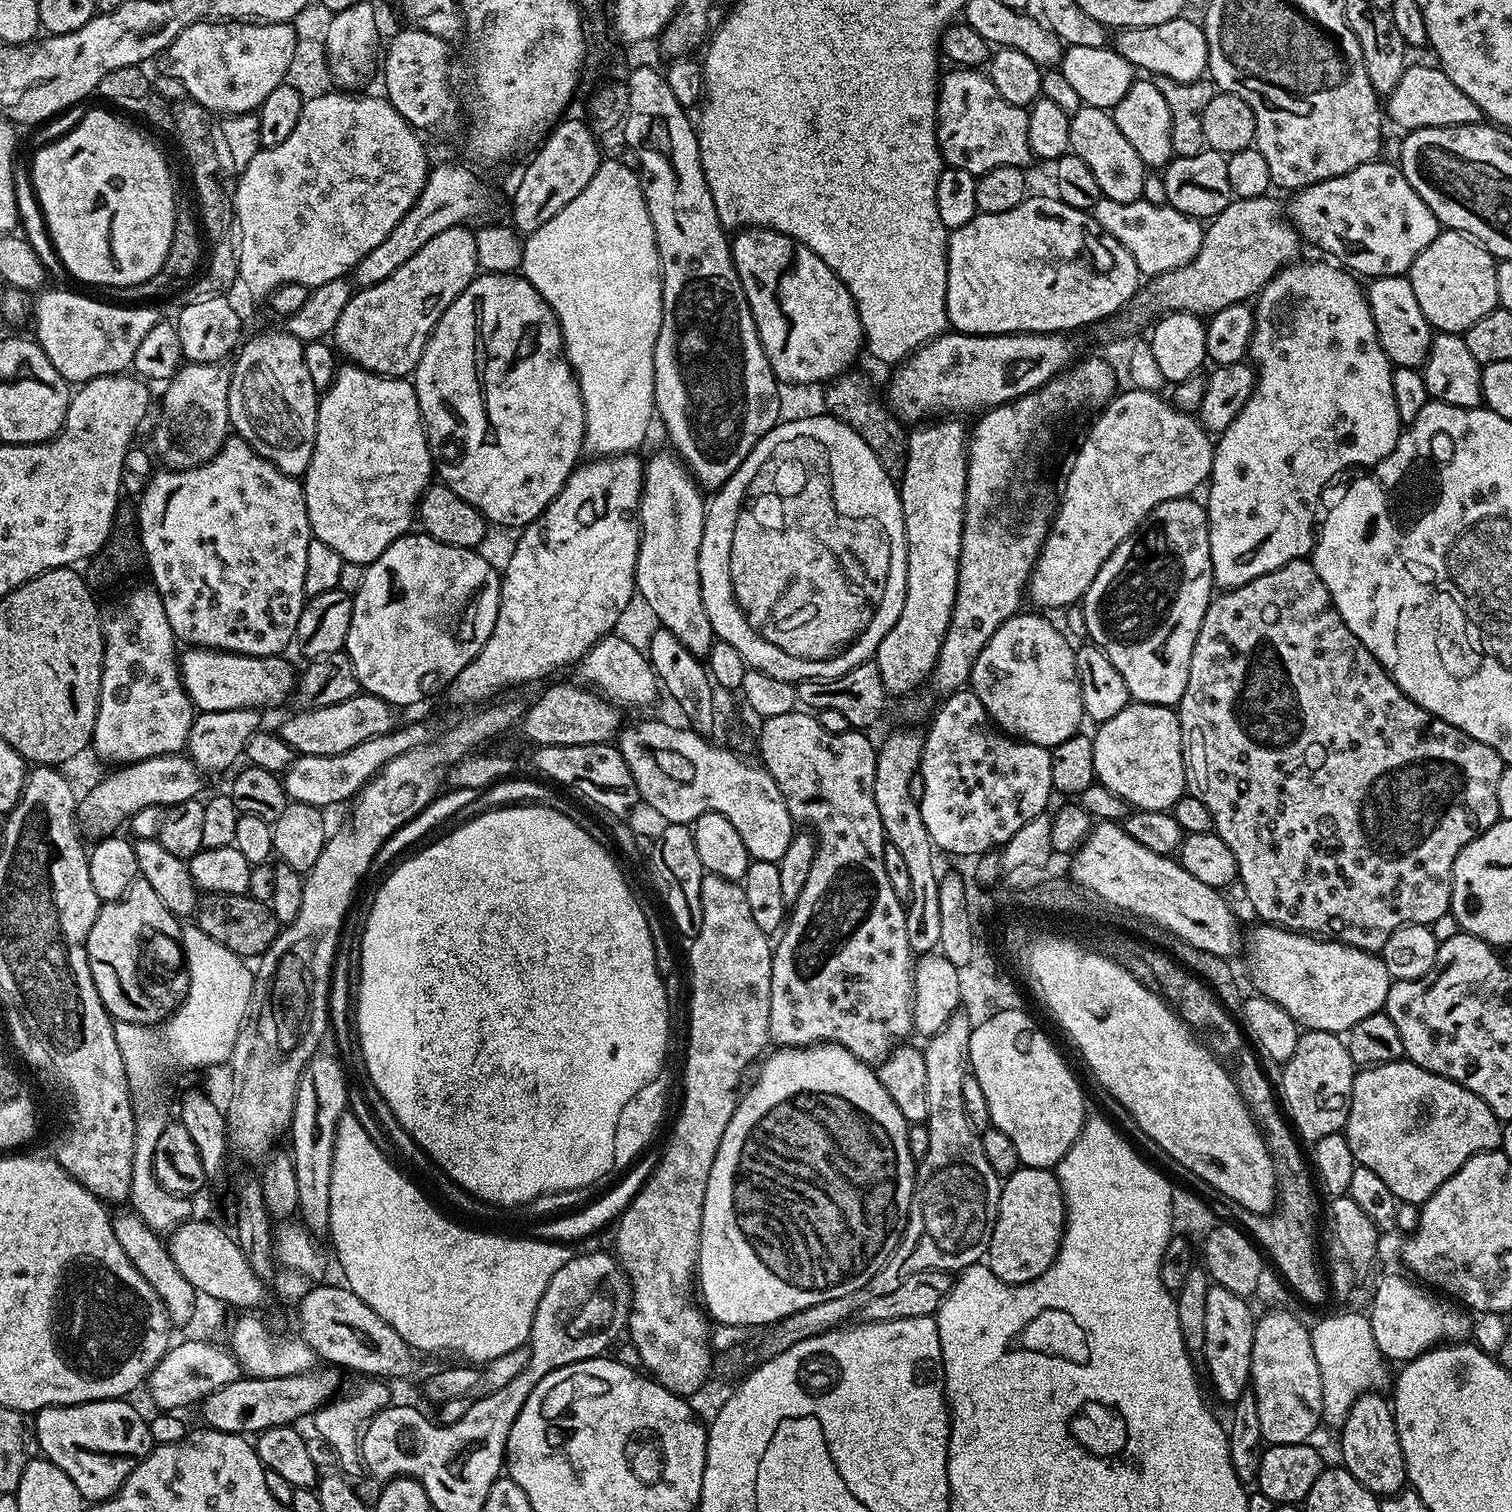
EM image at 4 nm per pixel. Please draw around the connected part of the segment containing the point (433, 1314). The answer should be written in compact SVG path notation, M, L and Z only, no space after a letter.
M345 1114L336 1127L334 1162L330 1174L330 1222L332 1248L340 1263L343 1283L382 1322L394 1326L417 1353L453 1352L456 1358L484 1366L489 1360L525 1347L534 1326L534 1310L554 1274L574 1255L567 1243L524 1236L495 1236L475 1232L443 1216L412 1180L407 1180L384 1157L381 1145L366 1134L358 1118Z

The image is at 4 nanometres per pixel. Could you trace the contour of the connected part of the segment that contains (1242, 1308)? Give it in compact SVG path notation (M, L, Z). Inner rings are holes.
M1209 1287L1206 1294L1206 1342L1202 1359L1208 1363L1208 1376L1216 1387L1216 1396L1228 1406L1249 1387L1252 1374L1252 1347L1254 1346L1254 1315L1245 1297L1225 1288Z

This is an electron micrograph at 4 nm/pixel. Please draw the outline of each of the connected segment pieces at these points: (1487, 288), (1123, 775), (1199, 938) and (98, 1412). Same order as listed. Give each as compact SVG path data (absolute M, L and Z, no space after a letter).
M1441 230L1414 258L1406 275L1410 286L1414 286L1414 298L1418 298L1418 306L1422 306L1422 314L1426 314L1428 323L1437 333L1467 332L1478 318L1486 318L1498 307L1498 274L1497 259L1484 249L1483 244L1467 236L1465 232Z
M1129 702L1125 708L1105 724L1099 725L1092 736L1094 746L1094 770L1096 780L1106 790L1118 794L1136 810L1154 810L1167 812L1185 795L1184 783L1184 747L1180 718L1175 707L1167 704L1142 704Z
M1100 822L1089 832L1088 837L1080 843L1080 847L1071 853L1072 883L1080 885L1085 892L1093 897L1105 900L1124 912L1132 912L1133 917L1157 924L1174 935L1185 940L1190 946L1198 950L1206 950L1210 954L1218 954L1225 958L1232 958L1236 951L1242 948L1242 932L1236 929L1236 916L1232 908L1223 900L1221 893L1215 888L1206 886L1181 866L1179 859L1162 854L1154 854L1154 850L1146 850L1146 846L1134 842L1130 834L1126 834L1123 827L1116 822Z
M127 1399L95 1400L85 1404L67 1404L65 1408L42 1408L35 1413L36 1443L39 1451L58 1466L78 1486L88 1502L108 1500L124 1485L124 1479L152 1453L152 1435L148 1420Z

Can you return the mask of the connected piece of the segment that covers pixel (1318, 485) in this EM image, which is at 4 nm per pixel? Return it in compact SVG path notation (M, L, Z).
M1320 260L1293 262L1283 268L1266 286L1260 295L1255 297L1254 311L1256 321L1252 331L1252 346L1250 360L1256 370L1256 388L1250 394L1246 406L1238 410L1234 422L1219 433L1212 449L1212 475L1206 499L1208 514L1208 533L1210 534L1210 562L1212 563L1212 579L1215 587L1220 590L1237 588L1262 574L1270 574L1291 560L1307 557L1314 547L1314 524L1312 528L1312 511L1320 500L1320 491L1335 478L1339 472L1352 468L1355 464L1375 466L1398 442L1402 425L1398 418L1398 406L1394 406L1394 382L1392 369L1394 367L1388 355L1378 342L1378 330L1374 330L1374 318L1370 314L1368 293L1365 285L1353 273L1337 266L1335 263L1323 264Z

